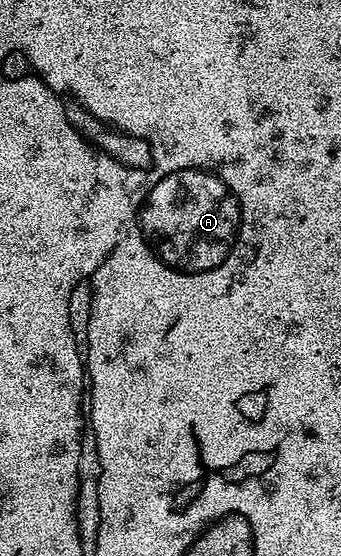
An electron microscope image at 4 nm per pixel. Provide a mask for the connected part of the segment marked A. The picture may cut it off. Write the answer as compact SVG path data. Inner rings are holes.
M182 168L161 178L161 182L147 191L147 199L139 210L139 225L156 256L168 268L175 268L178 272L204 272L210 268L219 268L221 262L225 262L239 230L239 224L235 221L238 204L231 204L233 197L227 183L218 174L201 168Z

